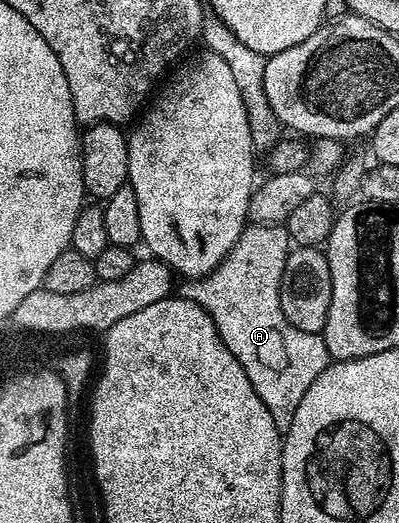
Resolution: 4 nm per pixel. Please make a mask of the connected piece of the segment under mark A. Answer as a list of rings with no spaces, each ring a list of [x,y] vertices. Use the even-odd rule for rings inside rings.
[[[249,223],[218,267],[204,277],[189,280],[182,289],[182,296],[198,303],[214,319],[222,343],[242,363],[242,371],[254,383],[258,399],[266,403],[266,411],[274,415],[274,423],[281,431],[288,430],[302,395],[310,391],[310,383],[330,363],[323,336],[298,331],[282,315],[280,280],[289,252],[290,238],[284,225]]]

